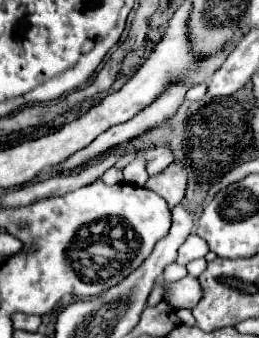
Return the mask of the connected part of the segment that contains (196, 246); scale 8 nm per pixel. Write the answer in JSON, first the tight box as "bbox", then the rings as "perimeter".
{"bbox":[177,234,207,263],"perimeter":[[[191,234],[187,238],[187,241],[181,245],[178,250],[177,263],[187,263],[191,259],[197,259],[197,257],[205,257],[207,255],[207,243],[196,234]]]}

